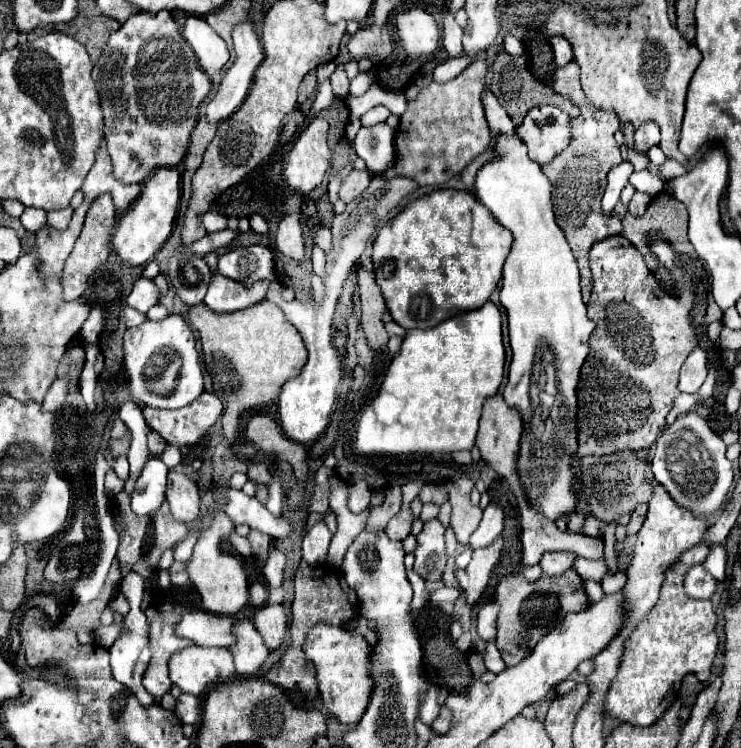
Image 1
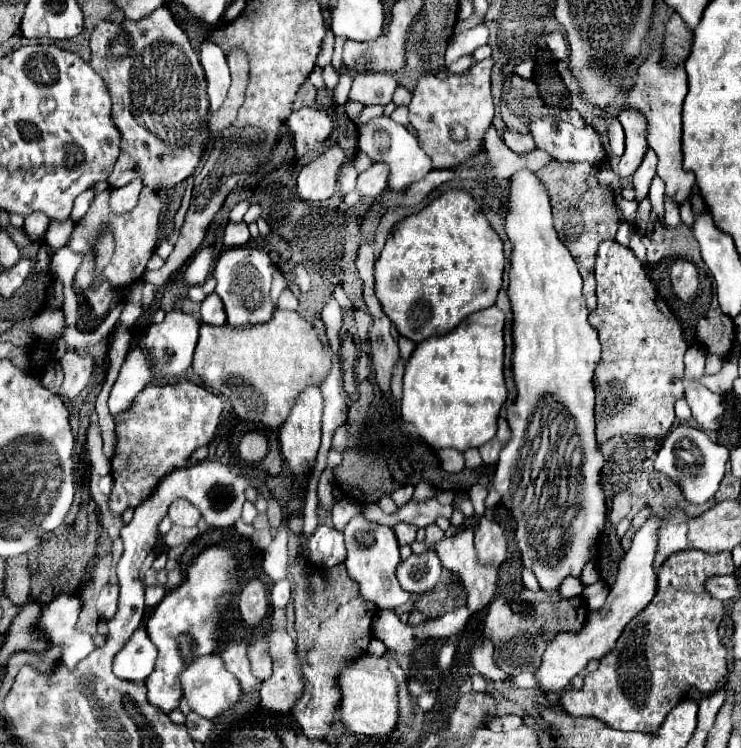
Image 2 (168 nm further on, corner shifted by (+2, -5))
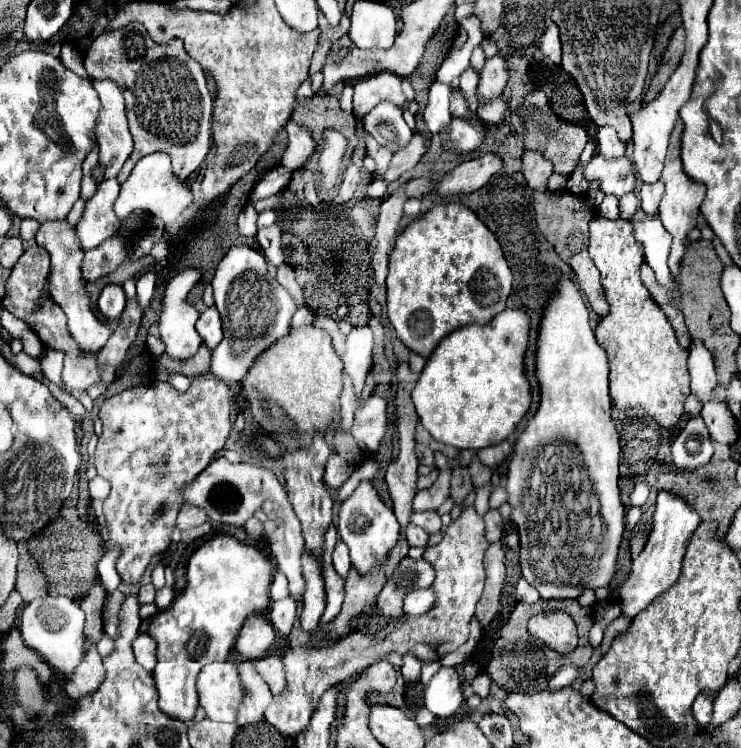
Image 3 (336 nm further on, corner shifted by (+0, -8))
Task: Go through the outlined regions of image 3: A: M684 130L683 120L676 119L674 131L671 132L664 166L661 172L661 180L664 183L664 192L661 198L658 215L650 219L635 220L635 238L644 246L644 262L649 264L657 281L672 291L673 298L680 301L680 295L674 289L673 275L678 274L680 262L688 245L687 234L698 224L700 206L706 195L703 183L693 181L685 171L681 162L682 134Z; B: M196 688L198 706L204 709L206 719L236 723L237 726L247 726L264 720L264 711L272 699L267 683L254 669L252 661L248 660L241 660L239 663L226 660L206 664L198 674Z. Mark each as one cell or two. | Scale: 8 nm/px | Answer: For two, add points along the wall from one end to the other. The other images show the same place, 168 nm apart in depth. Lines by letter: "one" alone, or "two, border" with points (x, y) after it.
A: two, border (658, 214), (664, 229), (671, 238), (667, 265), (673, 274)
B: two, border (237, 663), (237, 673), (244, 693), (237, 708), (236, 722)

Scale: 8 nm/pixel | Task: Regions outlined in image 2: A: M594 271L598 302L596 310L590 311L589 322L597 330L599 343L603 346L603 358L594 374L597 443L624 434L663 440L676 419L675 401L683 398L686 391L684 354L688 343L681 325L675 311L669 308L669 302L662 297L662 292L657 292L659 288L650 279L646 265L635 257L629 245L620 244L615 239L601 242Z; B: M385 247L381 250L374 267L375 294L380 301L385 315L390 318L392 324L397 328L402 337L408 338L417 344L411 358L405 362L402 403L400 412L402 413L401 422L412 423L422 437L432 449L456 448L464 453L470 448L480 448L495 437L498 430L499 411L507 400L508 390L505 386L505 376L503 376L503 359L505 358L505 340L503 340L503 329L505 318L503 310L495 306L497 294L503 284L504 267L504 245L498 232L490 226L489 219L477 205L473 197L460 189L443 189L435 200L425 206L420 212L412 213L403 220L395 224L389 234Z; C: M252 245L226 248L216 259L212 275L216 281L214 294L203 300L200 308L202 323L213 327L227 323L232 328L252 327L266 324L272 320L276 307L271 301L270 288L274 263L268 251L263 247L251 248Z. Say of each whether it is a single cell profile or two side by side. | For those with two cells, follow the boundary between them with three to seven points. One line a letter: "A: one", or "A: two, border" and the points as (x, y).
A: one
B: two, border (494, 305), (478, 309), (465, 317), (451, 331), (431, 336), (417, 345)
C: two, border (214, 292), (221, 300), (226, 322)

